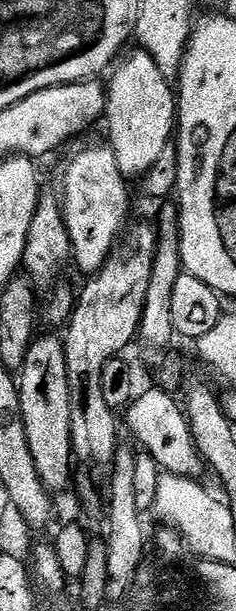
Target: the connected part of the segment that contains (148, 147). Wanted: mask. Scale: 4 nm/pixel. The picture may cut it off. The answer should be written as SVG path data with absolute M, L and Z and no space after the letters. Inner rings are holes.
M143 50L136 53L117 70L111 73L112 81L107 81L108 107L106 109L106 121L108 120L107 143L114 150L114 158L122 170L125 178L141 178L150 171L151 167L158 162L162 150L173 139L174 129L178 124L178 96L173 85L167 78L162 76L154 58L148 56Z

